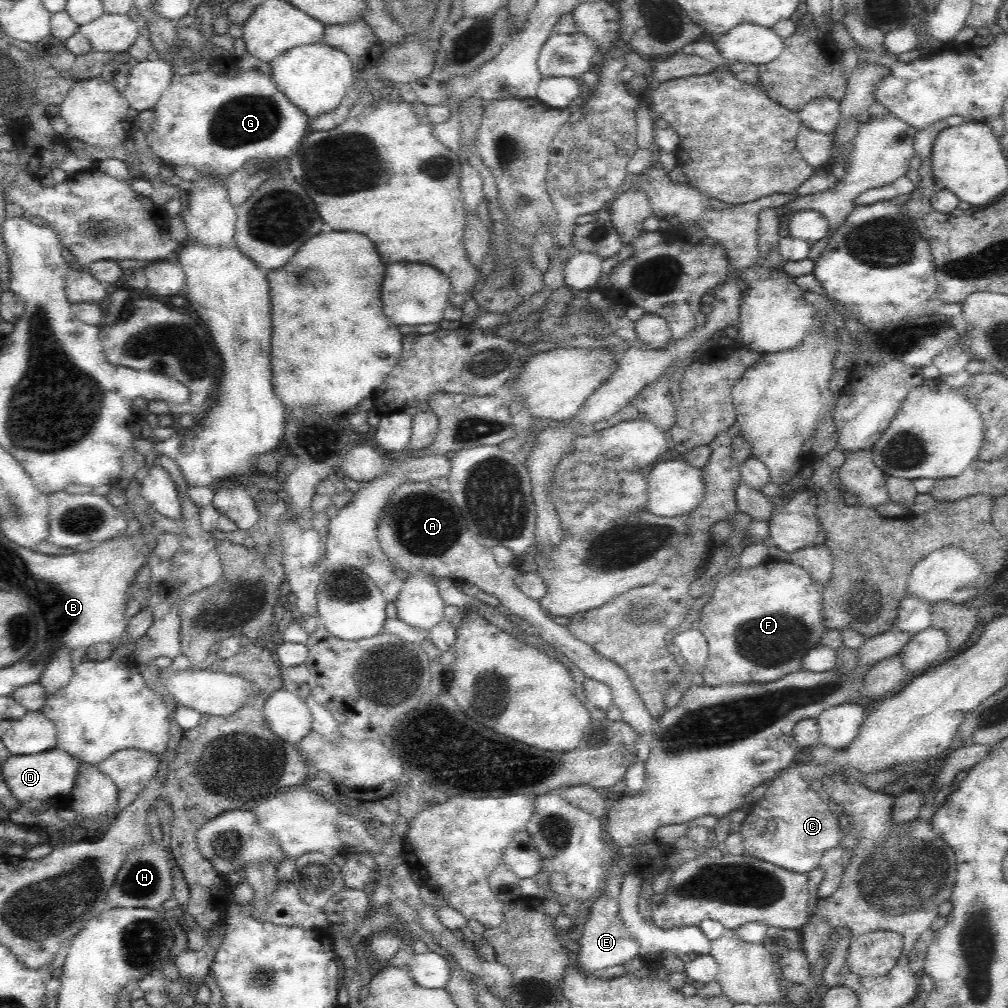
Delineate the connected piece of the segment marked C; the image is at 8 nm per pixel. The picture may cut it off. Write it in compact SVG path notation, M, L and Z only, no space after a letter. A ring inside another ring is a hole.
M796 766L785 768L777 777L767 783L766 794L755 803L750 803L748 814L741 823L740 834L744 841L746 853L764 860L766 863L775 864L792 872L807 875L810 870L819 866L822 854L828 848L838 846L845 831L844 819L841 815L832 812L820 796L810 790L808 778L800 775Z

